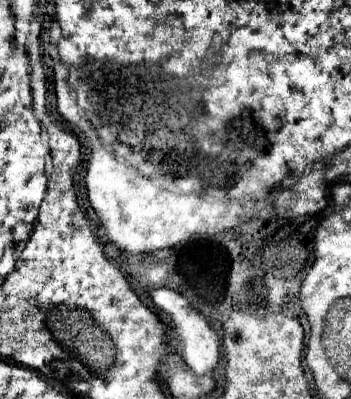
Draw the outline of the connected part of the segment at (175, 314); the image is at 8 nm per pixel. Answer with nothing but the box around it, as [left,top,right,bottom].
[148,288,220,374]

